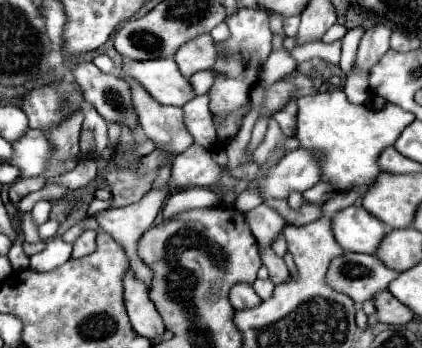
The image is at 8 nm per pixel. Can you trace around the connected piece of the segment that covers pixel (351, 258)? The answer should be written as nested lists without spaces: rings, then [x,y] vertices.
[[[346,252],[334,258],[328,268],[328,284],[348,294],[354,302],[372,300],[378,292],[388,290],[390,282],[398,278],[396,270],[386,268],[378,258],[368,254]]]

